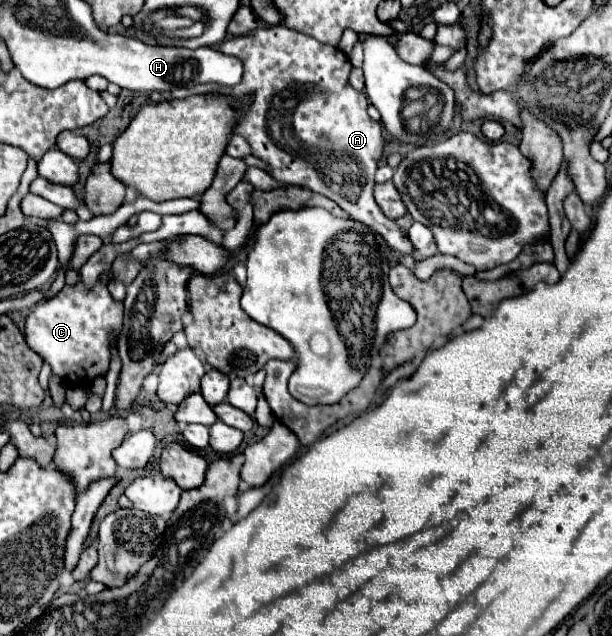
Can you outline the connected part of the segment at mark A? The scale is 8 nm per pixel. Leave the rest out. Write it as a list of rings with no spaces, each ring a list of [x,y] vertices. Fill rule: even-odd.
[[[284,25],[276,27],[260,27],[252,35],[230,37],[218,45],[218,51],[224,55],[238,57],[244,65],[242,81],[234,87],[222,87],[216,83],[194,85],[194,87],[180,87],[172,91],[172,97],[182,99],[188,95],[206,95],[206,93],[222,93],[232,95],[236,99],[244,95],[254,95],[254,103],[246,107],[240,123],[236,125],[234,133],[242,135],[252,145],[252,155],[266,161],[272,171],[270,175],[282,183],[300,185],[332,199],[342,211],[346,211],[352,219],[370,225],[376,233],[396,251],[412,255],[412,243],[408,243],[406,231],[402,231],[392,219],[384,217],[380,207],[374,201],[372,187],[374,187],[374,173],[378,161],[382,157],[384,137],[382,127],[378,121],[372,121],[366,113],[368,99],[364,93],[356,91],[348,83],[348,73],[352,69],[348,57],[332,45],[324,45],[312,37],[306,37],[294,29]]]

